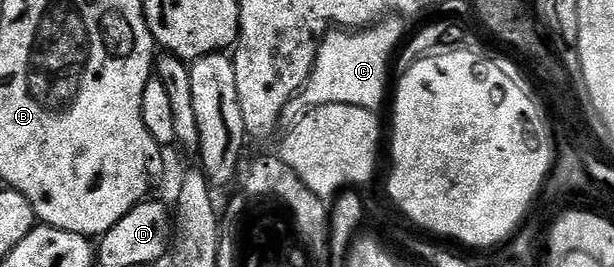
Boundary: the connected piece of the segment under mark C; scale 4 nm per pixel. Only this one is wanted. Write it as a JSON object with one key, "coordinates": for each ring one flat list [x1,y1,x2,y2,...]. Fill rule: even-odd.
{"coordinates":[[381,20,355,32,336,28,320,38,316,66,306,87,312,104,348,104,367,110,380,108,384,102,384,89,388,86,388,61,391,58,393,61,401,45,399,24,388,21]]}

